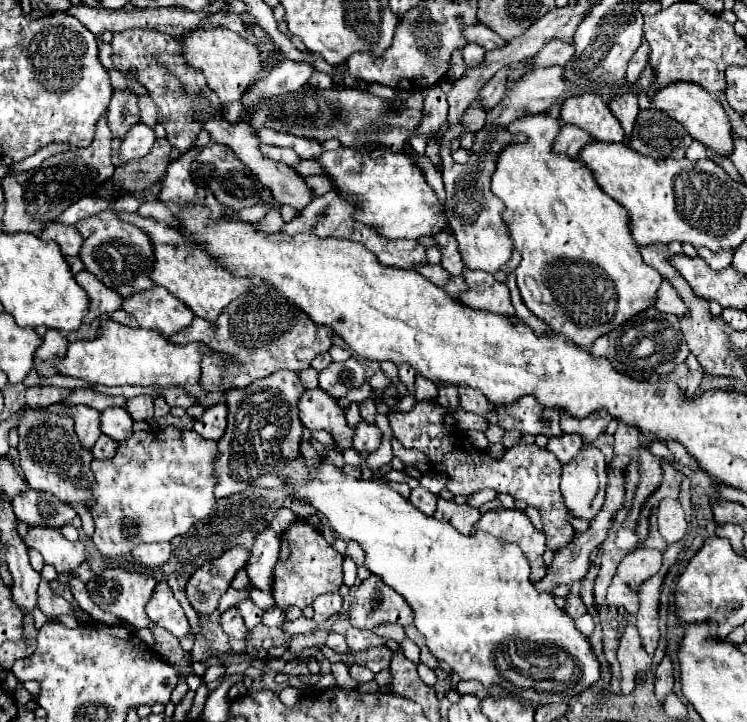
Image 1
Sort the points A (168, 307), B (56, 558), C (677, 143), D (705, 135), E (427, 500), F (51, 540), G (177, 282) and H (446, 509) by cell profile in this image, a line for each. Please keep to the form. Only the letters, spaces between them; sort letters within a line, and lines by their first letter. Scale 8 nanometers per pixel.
A
B F
C
D
E
G
H

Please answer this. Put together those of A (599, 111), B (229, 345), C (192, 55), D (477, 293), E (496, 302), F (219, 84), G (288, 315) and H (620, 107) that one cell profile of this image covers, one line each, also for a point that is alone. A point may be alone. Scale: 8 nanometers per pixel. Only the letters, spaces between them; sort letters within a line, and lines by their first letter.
A
B G
C F
D E
H

